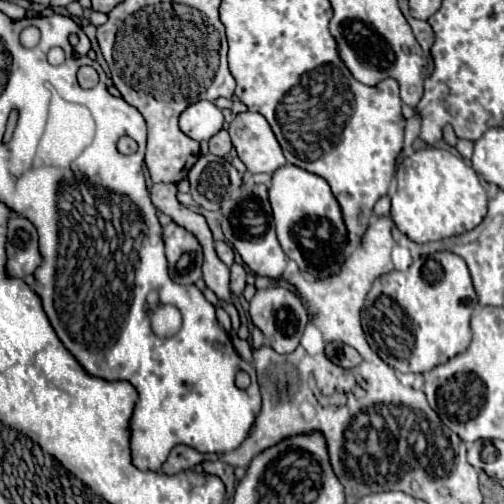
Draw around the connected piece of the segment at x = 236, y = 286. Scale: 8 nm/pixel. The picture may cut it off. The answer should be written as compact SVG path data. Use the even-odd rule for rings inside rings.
M234 263L232 265L232 279L230 279L230 289L234 295L242 295L244 291L244 285L246 285L246 271L240 263Z

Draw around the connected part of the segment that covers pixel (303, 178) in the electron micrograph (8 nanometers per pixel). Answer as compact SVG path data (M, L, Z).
M284 165L272 175L270 203L274 211L274 225L278 241L288 259L296 261L298 269L308 273L318 271L322 279L338 275L344 263L344 251L348 245L348 231L336 197L330 191L330 185L296 165Z

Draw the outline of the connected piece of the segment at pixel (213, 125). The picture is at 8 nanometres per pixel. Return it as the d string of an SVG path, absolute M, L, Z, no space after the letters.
M212 101L192 103L180 115L180 129L196 141L214 137L222 129L222 123L224 123L222 111Z

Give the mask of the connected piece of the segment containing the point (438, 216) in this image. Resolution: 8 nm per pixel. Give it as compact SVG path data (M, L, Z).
M428 147L406 157L396 171L398 189L392 195L392 219L414 243L430 243L474 229L486 213L486 191L476 171L446 149Z

